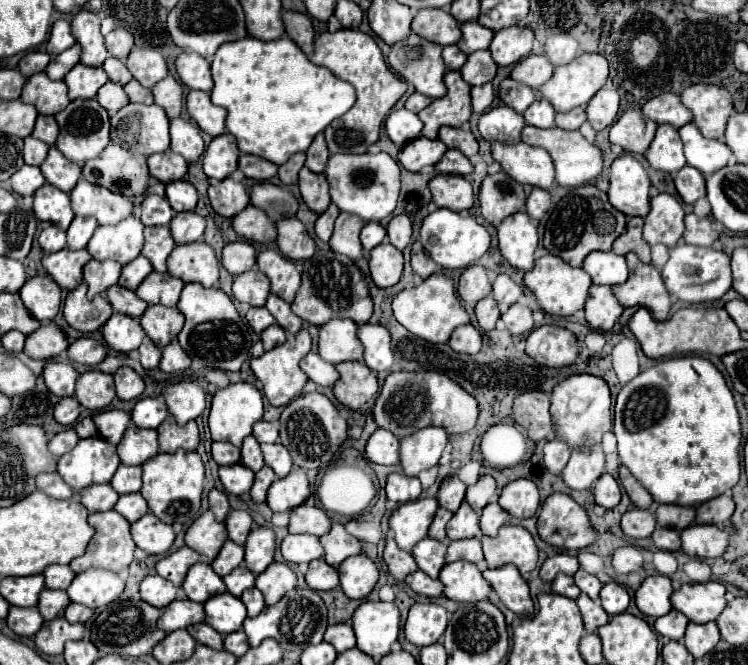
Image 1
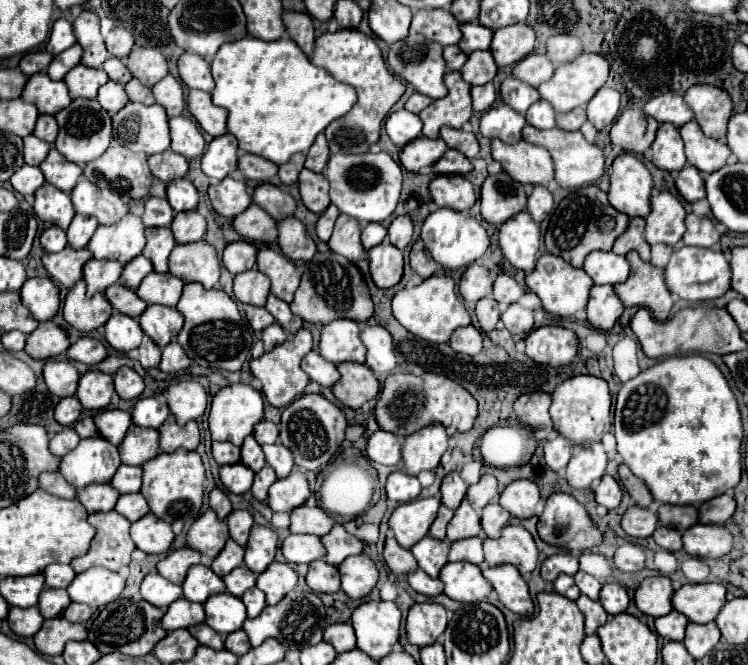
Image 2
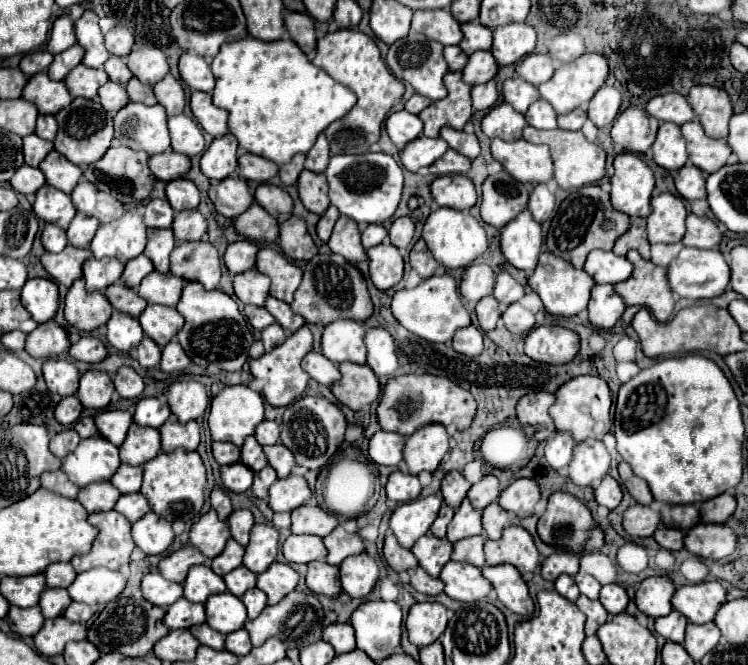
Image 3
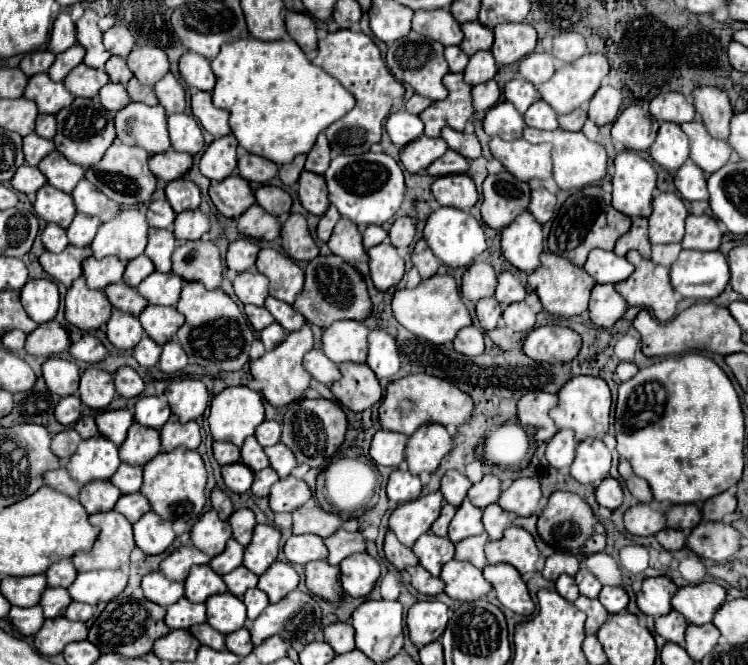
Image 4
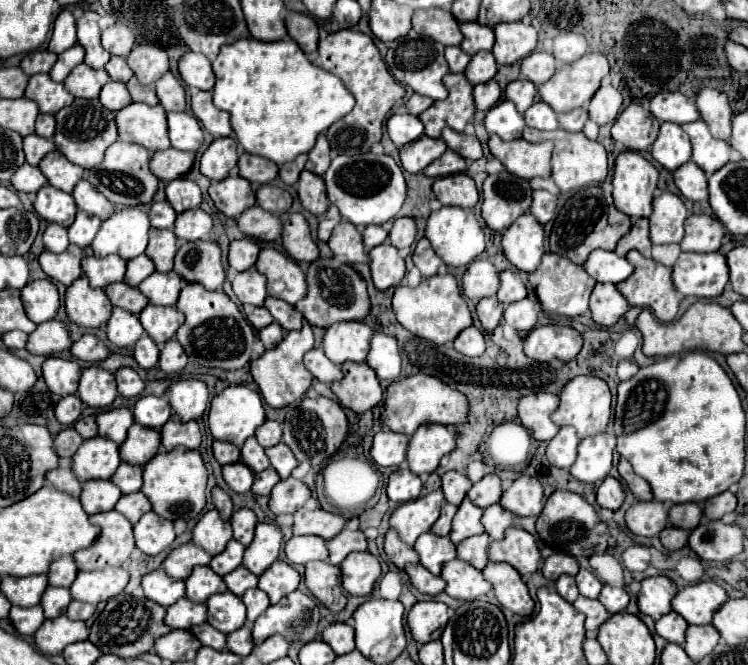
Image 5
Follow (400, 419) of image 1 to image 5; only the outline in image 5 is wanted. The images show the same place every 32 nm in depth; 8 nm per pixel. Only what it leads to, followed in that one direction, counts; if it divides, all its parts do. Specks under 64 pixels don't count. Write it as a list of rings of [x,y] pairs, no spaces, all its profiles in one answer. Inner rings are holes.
[[[416,374],[416,376],[402,378],[388,386],[386,402],[382,408],[382,422],[392,432],[412,436],[414,430],[422,424],[440,422],[444,426],[456,426],[466,420],[466,414],[468,414],[468,404],[464,400],[464,396],[460,396],[460,392],[448,388],[442,380],[438,380],[434,376]]]

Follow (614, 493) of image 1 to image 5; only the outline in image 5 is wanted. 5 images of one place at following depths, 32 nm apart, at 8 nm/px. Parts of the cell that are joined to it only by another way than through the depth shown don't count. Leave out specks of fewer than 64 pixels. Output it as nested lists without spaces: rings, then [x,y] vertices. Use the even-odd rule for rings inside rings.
[[[608,476],[608,478],[598,486],[598,498],[596,498],[596,500],[598,500],[598,504],[600,504],[602,508],[618,510],[618,508],[622,506],[624,498],[626,498],[626,494],[624,494],[622,484],[620,484],[616,478],[612,478],[612,476]]]

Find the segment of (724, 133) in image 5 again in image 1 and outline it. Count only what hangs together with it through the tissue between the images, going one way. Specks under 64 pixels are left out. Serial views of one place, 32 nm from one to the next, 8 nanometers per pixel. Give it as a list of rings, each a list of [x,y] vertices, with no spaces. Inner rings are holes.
[[[692,84],[686,88],[680,98],[686,108],[694,114],[694,124],[706,138],[724,140],[726,122],[732,114],[732,96],[726,88],[714,84]]]

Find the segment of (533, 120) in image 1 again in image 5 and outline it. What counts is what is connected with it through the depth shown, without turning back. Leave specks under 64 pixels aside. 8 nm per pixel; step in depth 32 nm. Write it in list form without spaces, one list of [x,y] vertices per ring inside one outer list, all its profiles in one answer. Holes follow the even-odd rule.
[[[544,102],[532,104],[526,112],[526,124],[536,130],[556,130],[558,128],[558,114]]]

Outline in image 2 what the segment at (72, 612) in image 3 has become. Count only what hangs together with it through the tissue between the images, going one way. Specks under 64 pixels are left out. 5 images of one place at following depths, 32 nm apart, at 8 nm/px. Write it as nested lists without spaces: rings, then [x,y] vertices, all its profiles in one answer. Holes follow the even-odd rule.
[[[72,602],[72,604],[66,608],[66,612],[64,612],[64,618],[66,618],[66,620],[70,620],[70,622],[82,622],[82,624],[84,624],[90,616],[92,616],[90,606],[78,604],[78,602]]]

